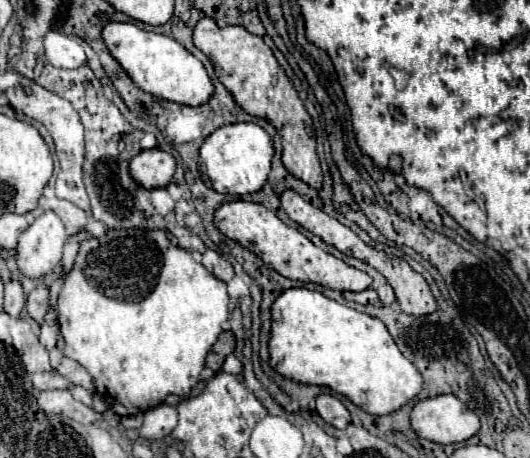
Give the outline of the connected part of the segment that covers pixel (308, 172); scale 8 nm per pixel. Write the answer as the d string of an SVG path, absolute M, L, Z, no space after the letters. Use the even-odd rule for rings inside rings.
M203 17L193 29L193 43L211 59L217 79L233 95L235 103L249 115L267 119L279 131L283 141L281 161L285 169L297 179L305 181L309 187L321 189L323 173L315 151L315 131L311 117L305 111L305 105L301 103L289 77L279 67L277 59L273 57L271 49L263 43L263 39L249 33L241 25L219 27L213 19Z

